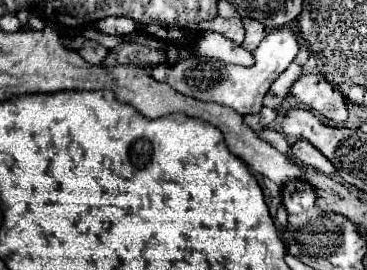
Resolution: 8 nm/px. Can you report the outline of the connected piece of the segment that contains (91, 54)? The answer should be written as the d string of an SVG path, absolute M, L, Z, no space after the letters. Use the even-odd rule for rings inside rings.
M87 42L87 44L83 46L83 50L79 50L79 56L81 56L83 60L87 60L89 64L103 64L107 52L109 52L109 50L107 50L105 46L95 44L95 42Z

